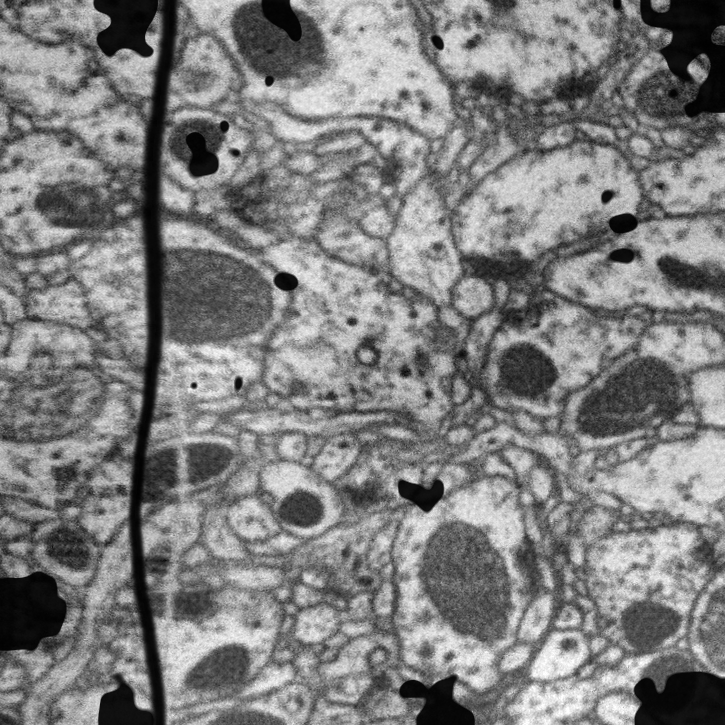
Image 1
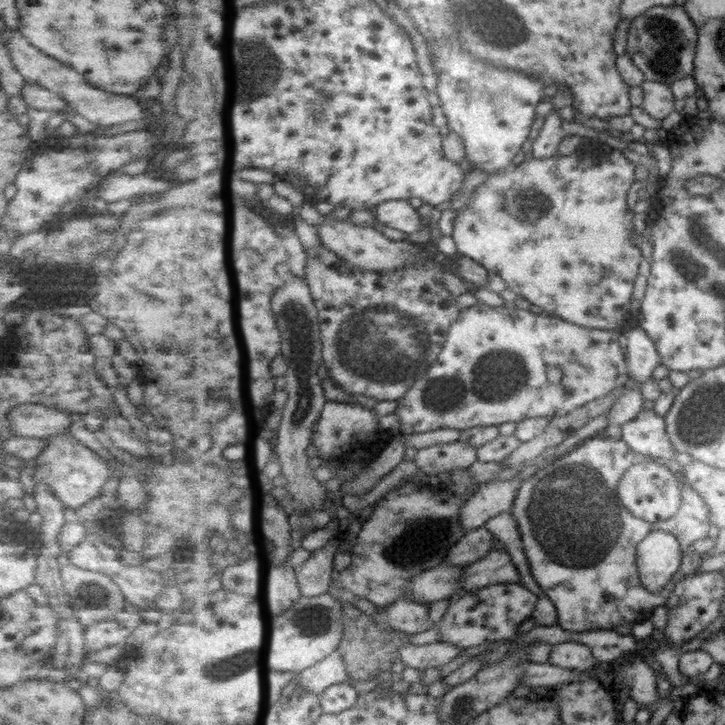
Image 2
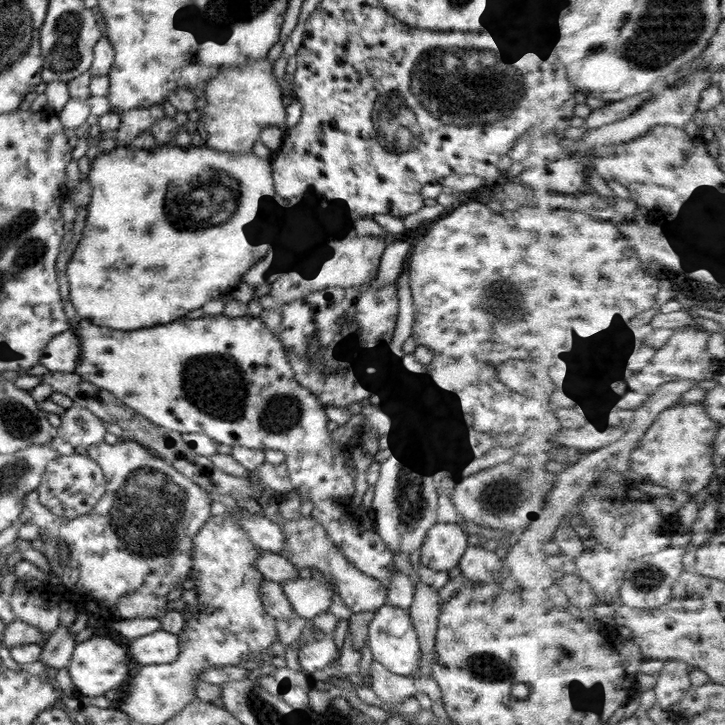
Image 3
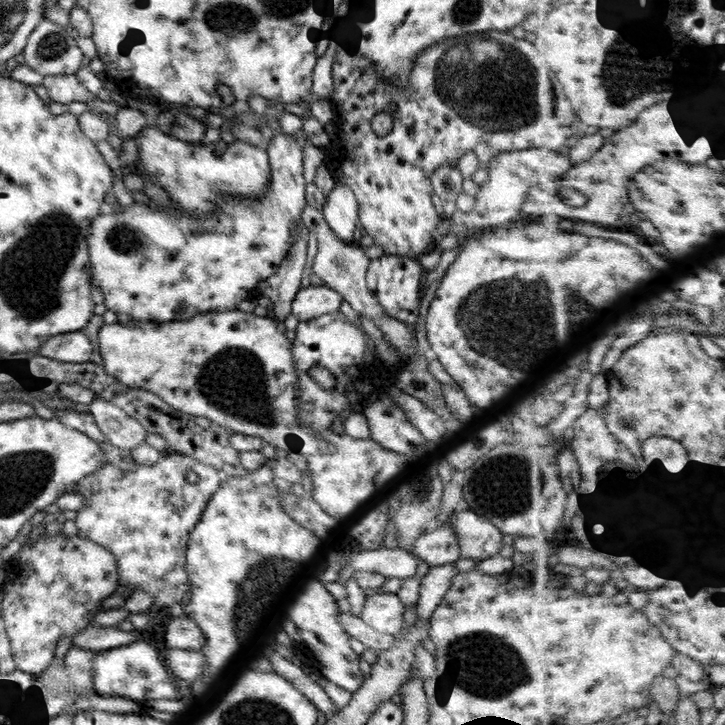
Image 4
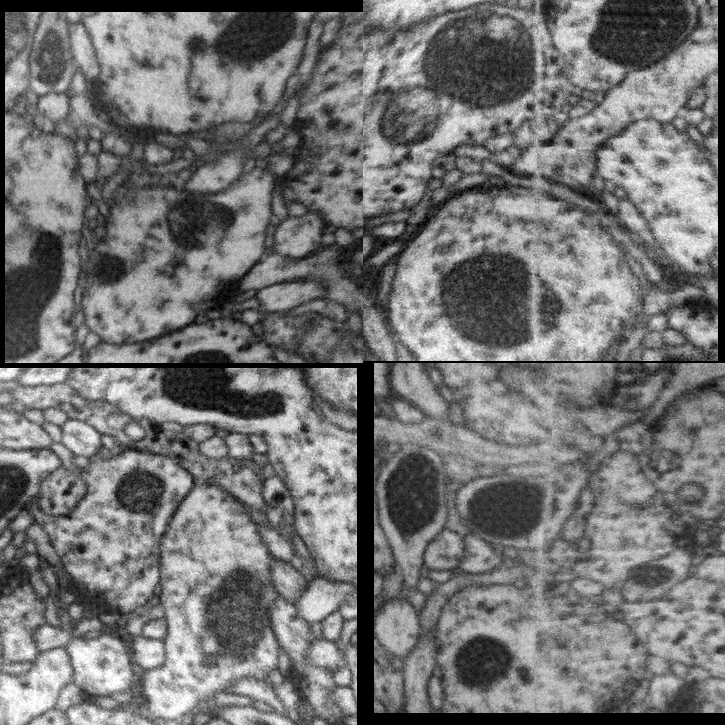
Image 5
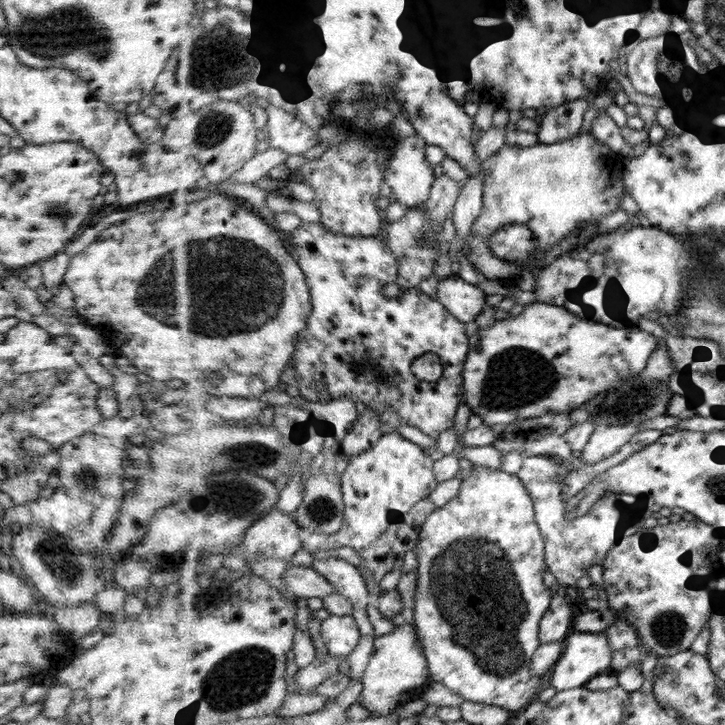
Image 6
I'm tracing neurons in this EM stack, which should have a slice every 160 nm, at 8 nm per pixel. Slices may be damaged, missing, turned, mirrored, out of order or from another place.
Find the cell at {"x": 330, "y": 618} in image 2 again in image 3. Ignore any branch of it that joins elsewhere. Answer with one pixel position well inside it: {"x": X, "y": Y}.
{"x": 391, "y": 640}

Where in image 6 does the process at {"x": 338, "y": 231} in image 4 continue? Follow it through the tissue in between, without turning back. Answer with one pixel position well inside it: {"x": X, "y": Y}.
{"x": 409, "y": 177}

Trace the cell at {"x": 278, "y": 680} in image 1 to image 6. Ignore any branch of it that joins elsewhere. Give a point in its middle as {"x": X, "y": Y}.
{"x": 325, "y": 666}

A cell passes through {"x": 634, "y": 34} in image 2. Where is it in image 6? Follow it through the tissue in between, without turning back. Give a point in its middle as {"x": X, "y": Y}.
{"x": 665, "y": 66}

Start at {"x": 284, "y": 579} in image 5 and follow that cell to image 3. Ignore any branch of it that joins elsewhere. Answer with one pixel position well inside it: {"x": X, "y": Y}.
{"x": 272, "y": 567}

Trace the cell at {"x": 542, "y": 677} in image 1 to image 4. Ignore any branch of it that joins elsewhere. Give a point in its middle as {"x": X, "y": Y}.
{"x": 132, "y": 672}

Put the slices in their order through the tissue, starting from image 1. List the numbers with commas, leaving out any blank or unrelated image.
1, 6, 4, 5, 3, 2

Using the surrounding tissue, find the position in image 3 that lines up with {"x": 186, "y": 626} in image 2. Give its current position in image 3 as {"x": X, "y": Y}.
{"x": 551, "y": 626}

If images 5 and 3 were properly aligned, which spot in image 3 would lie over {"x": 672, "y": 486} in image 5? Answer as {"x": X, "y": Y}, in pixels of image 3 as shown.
{"x": 657, "y": 465}

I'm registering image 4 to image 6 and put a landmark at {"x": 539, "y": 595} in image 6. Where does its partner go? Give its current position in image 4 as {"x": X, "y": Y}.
{"x": 210, "y": 605}

